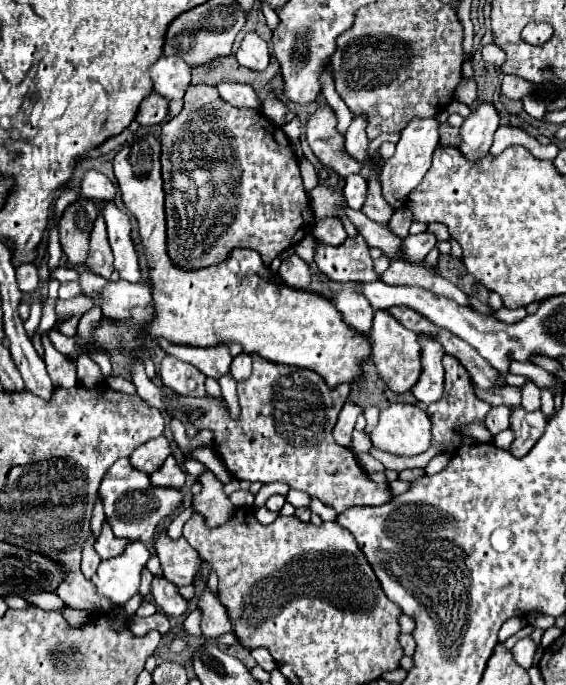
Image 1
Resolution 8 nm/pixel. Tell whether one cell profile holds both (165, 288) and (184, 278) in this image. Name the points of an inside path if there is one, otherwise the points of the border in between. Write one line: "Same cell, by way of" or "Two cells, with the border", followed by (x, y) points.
Same cell, by way of (175, 284)

